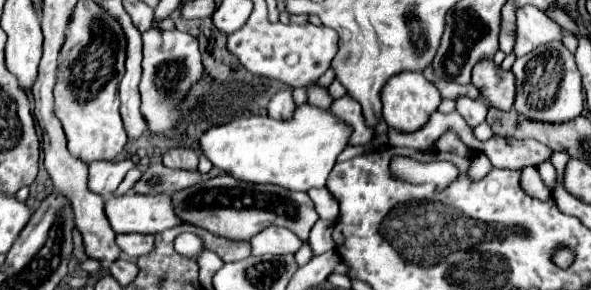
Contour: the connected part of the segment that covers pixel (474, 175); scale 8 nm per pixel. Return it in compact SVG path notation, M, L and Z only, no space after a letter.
M478 152L473 158L470 169L468 171L468 176L474 180L478 181L485 177L493 168L488 157L482 153Z

